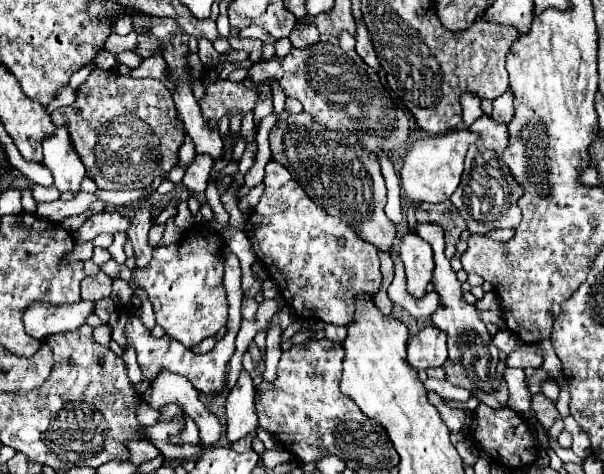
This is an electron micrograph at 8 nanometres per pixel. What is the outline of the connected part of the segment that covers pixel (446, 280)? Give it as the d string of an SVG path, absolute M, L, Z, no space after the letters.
M417 222L415 234L421 236L425 242L429 242L433 248L435 268L433 268L431 282L435 286L435 292L439 294L439 308L431 314L431 322L447 334L449 358L441 366L445 370L445 380L449 380L453 386L461 386L467 390L493 392L491 382L493 382L495 366L499 362L499 358L497 358L499 350L493 346L493 340L487 334L485 324L481 322L481 318L477 314L477 308L463 300L463 292L461 292L461 284L457 280L457 274L453 272L449 260L445 258L445 230L433 222L425 222L425 224Z

